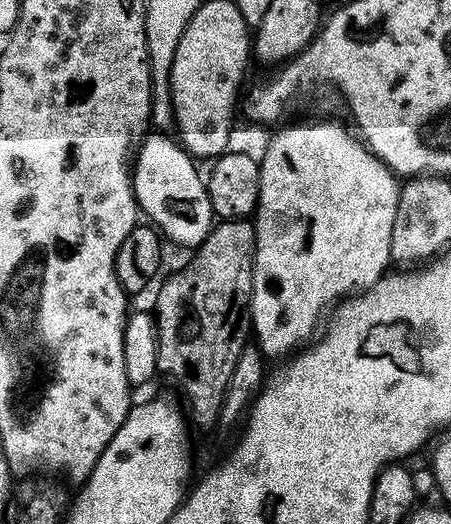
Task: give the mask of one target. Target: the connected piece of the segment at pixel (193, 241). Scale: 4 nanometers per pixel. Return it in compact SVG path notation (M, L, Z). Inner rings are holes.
M165 134L151 135L142 141L144 144L140 148L138 145L137 155L133 160L135 201L138 202L142 215L167 240L169 238L183 248L194 250L202 244L213 227L210 194L204 177L199 177L194 166L196 163L174 139L169 140L171 138Z

